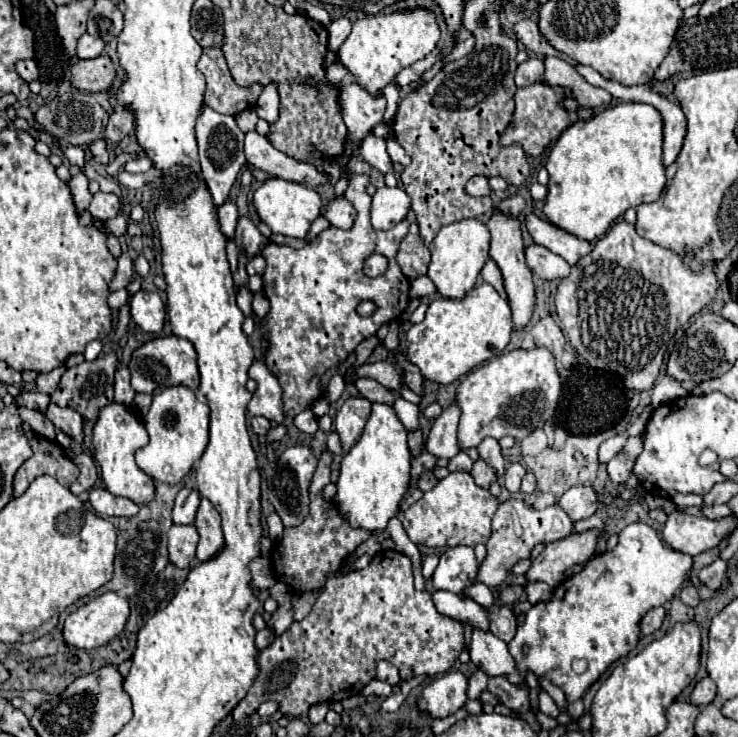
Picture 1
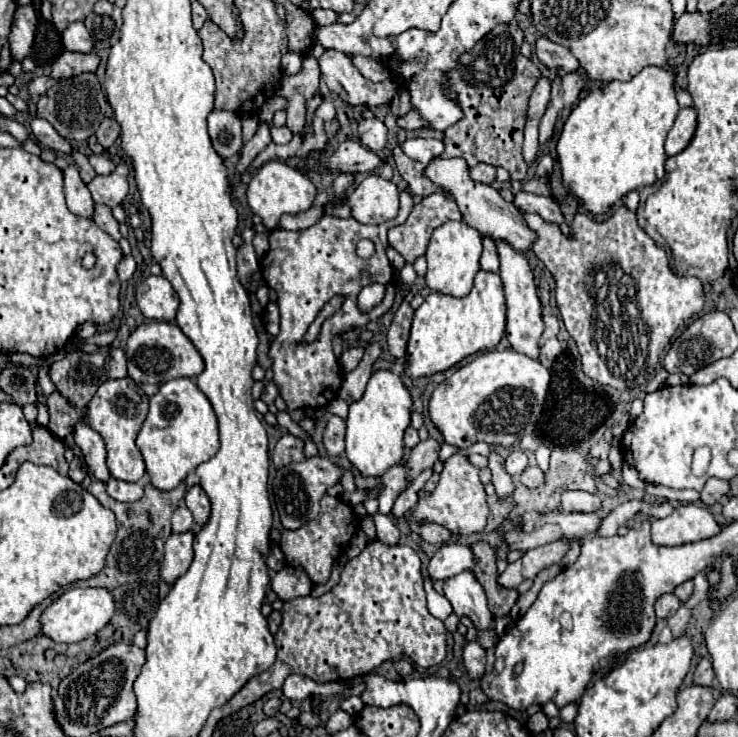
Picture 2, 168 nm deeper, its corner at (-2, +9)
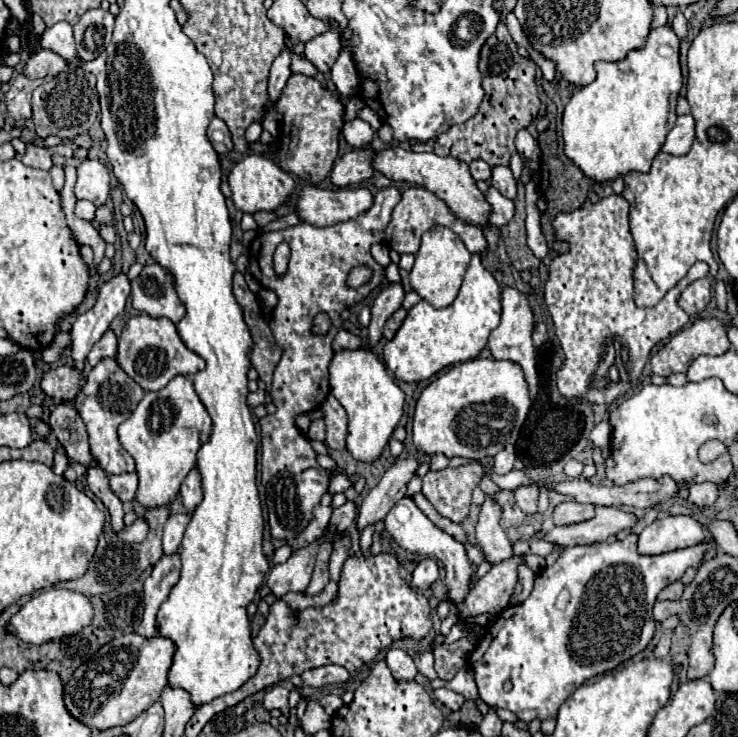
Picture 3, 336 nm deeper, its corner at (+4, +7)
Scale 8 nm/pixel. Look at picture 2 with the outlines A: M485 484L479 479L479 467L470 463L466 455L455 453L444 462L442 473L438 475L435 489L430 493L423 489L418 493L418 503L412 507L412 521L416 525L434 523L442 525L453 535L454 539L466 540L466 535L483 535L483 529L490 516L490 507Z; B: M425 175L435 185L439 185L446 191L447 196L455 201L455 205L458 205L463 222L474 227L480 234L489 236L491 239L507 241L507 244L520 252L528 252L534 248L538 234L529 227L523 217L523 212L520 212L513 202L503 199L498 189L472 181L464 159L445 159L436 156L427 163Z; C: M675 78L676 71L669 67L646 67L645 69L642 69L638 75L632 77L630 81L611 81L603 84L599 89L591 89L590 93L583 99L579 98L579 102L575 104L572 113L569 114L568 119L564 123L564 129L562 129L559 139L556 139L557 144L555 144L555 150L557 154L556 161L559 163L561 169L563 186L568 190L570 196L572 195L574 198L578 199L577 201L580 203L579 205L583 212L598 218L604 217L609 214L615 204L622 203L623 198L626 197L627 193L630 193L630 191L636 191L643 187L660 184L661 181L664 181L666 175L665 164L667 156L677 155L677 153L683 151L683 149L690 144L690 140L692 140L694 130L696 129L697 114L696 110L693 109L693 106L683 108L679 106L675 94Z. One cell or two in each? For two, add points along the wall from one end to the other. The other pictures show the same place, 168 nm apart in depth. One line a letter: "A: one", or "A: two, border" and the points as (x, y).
A: one
B: one
C: two, border (681, 108), (665, 136), (664, 151), (667, 155)

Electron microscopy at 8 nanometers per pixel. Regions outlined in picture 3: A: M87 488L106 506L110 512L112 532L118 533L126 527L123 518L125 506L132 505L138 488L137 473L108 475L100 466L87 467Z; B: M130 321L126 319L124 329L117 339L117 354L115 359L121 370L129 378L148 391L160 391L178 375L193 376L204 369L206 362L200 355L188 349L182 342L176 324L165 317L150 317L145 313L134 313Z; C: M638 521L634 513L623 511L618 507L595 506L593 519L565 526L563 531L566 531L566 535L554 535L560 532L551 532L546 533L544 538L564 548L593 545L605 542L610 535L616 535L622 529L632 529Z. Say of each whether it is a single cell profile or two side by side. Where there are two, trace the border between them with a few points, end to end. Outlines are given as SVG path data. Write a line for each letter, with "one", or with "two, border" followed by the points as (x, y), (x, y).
A: two, border (109, 476), (109, 487), (124, 506)
B: one
C: one

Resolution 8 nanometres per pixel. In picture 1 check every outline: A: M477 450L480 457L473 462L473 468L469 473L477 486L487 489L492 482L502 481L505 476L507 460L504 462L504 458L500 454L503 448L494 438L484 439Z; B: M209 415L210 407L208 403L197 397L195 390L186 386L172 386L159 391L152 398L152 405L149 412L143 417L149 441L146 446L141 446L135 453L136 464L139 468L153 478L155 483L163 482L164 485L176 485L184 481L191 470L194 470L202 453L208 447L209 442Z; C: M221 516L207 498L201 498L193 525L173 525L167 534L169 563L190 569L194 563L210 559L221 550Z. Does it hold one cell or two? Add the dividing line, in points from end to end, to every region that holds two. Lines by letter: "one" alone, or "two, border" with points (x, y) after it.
A: two, border (479, 458), (481, 457), (493, 469), (498, 479)
B: one
C: two, border (193, 524), (198, 534), (195, 554), (197, 560)

